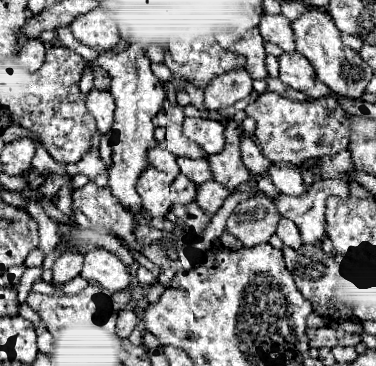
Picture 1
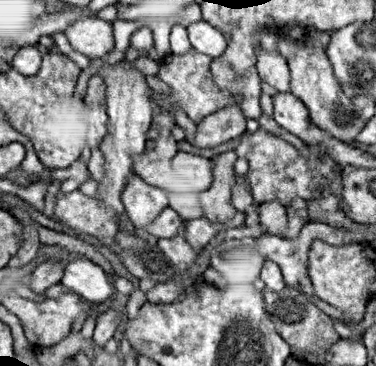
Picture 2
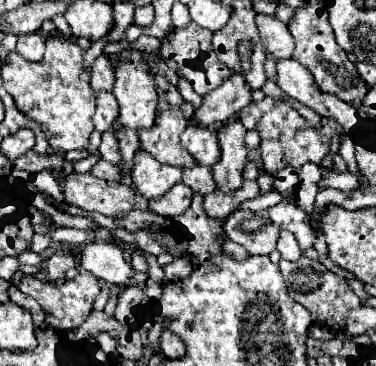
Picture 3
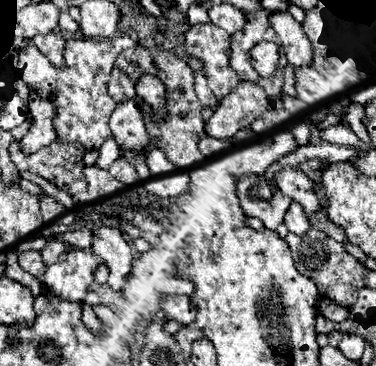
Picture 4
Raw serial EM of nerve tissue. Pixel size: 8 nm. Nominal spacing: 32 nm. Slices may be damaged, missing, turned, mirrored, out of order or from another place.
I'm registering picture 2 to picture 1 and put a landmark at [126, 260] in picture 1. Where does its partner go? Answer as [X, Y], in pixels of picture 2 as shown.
[108, 270]

